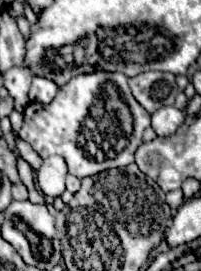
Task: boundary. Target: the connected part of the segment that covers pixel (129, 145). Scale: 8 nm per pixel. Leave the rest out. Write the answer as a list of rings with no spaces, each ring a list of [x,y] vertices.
[[[121,72],[73,76],[67,84],[59,86],[51,104],[29,104],[23,116],[25,120],[19,136],[29,142],[41,158],[51,154],[63,156],[77,178],[131,164],[135,150],[141,144],[143,130],[151,124],[151,114],[133,98],[127,86],[127,76]]]

